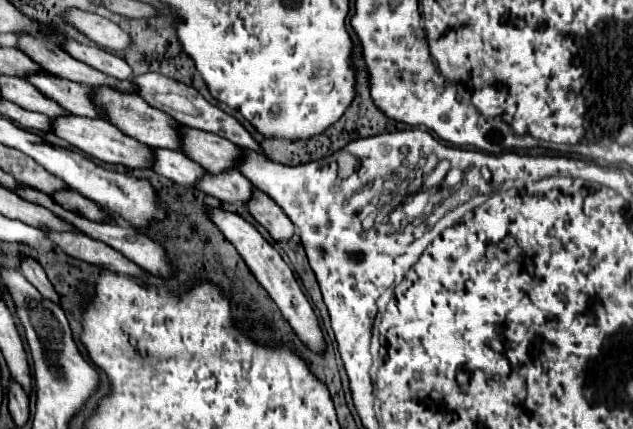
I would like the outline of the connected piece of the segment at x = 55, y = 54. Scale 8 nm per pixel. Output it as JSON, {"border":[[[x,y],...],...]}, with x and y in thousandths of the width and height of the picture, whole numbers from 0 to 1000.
{"border":[[[38,77],[28,82],[28,91],[32,91],[32,114],[88,179],[133,193],[142,203],[174,203],[193,217],[215,217],[215,198],[209,198],[209,189],[183,189],[167,170],[158,170],[155,161],[145,161],[142,152],[120,142],[117,133],[101,124],[101,114],[95,114],[88,100],[70,86],[54,86],[47,77]]]}

